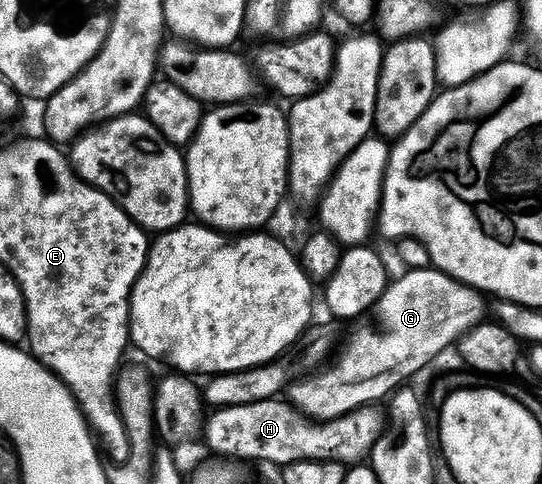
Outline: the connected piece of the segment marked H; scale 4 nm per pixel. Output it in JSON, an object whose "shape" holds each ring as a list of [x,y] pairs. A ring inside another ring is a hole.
{"shape":[[[287,400],[225,406],[212,414],[215,415],[205,422],[207,446],[215,453],[212,455],[240,463],[272,462],[278,468],[292,466],[294,462],[362,463],[370,459],[371,450],[385,429],[384,411],[382,414],[375,406],[364,406],[332,422],[306,418]]]}

